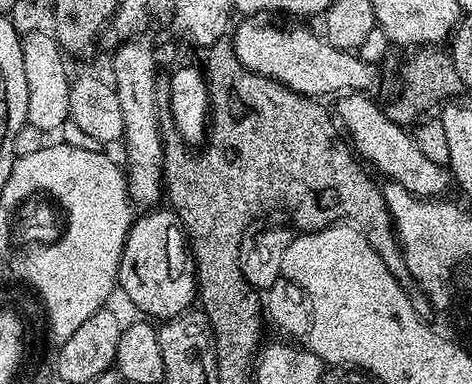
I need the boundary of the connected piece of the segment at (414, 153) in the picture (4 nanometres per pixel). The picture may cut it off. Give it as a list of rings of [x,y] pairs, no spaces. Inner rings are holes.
[[[347,94],[343,98],[344,100],[339,104],[339,116],[337,112],[338,123],[341,125],[342,131],[353,141],[354,151],[376,173],[379,171],[381,175],[387,176],[383,178],[386,178],[390,183],[405,186],[405,190],[409,190],[420,198],[442,197],[442,192],[447,187],[452,187],[453,177],[450,171],[446,167],[432,162],[431,159],[425,158],[418,148],[414,135],[410,131],[407,133],[408,129],[404,125],[391,121],[388,113],[384,110],[382,112],[371,101],[370,95]]]

